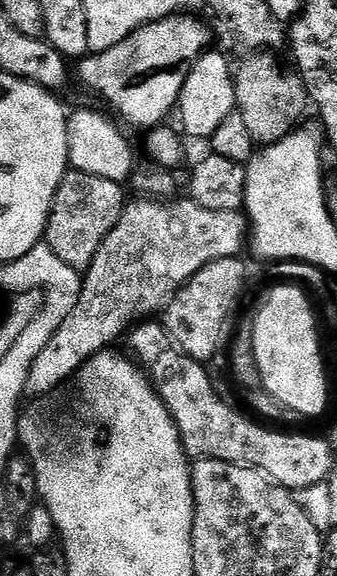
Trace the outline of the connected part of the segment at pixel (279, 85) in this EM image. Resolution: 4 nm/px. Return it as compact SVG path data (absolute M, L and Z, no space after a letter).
M255 51L244 57L247 58L240 65L237 65L233 73L235 79L235 107L241 115L241 120L245 122L249 135L253 135L256 146L270 147L276 145L281 139L288 137L290 133L295 132L297 126L304 120L304 118L302 119L303 112L309 109L307 88L298 72L292 71L290 68L287 70L275 58L278 56L274 52Z

